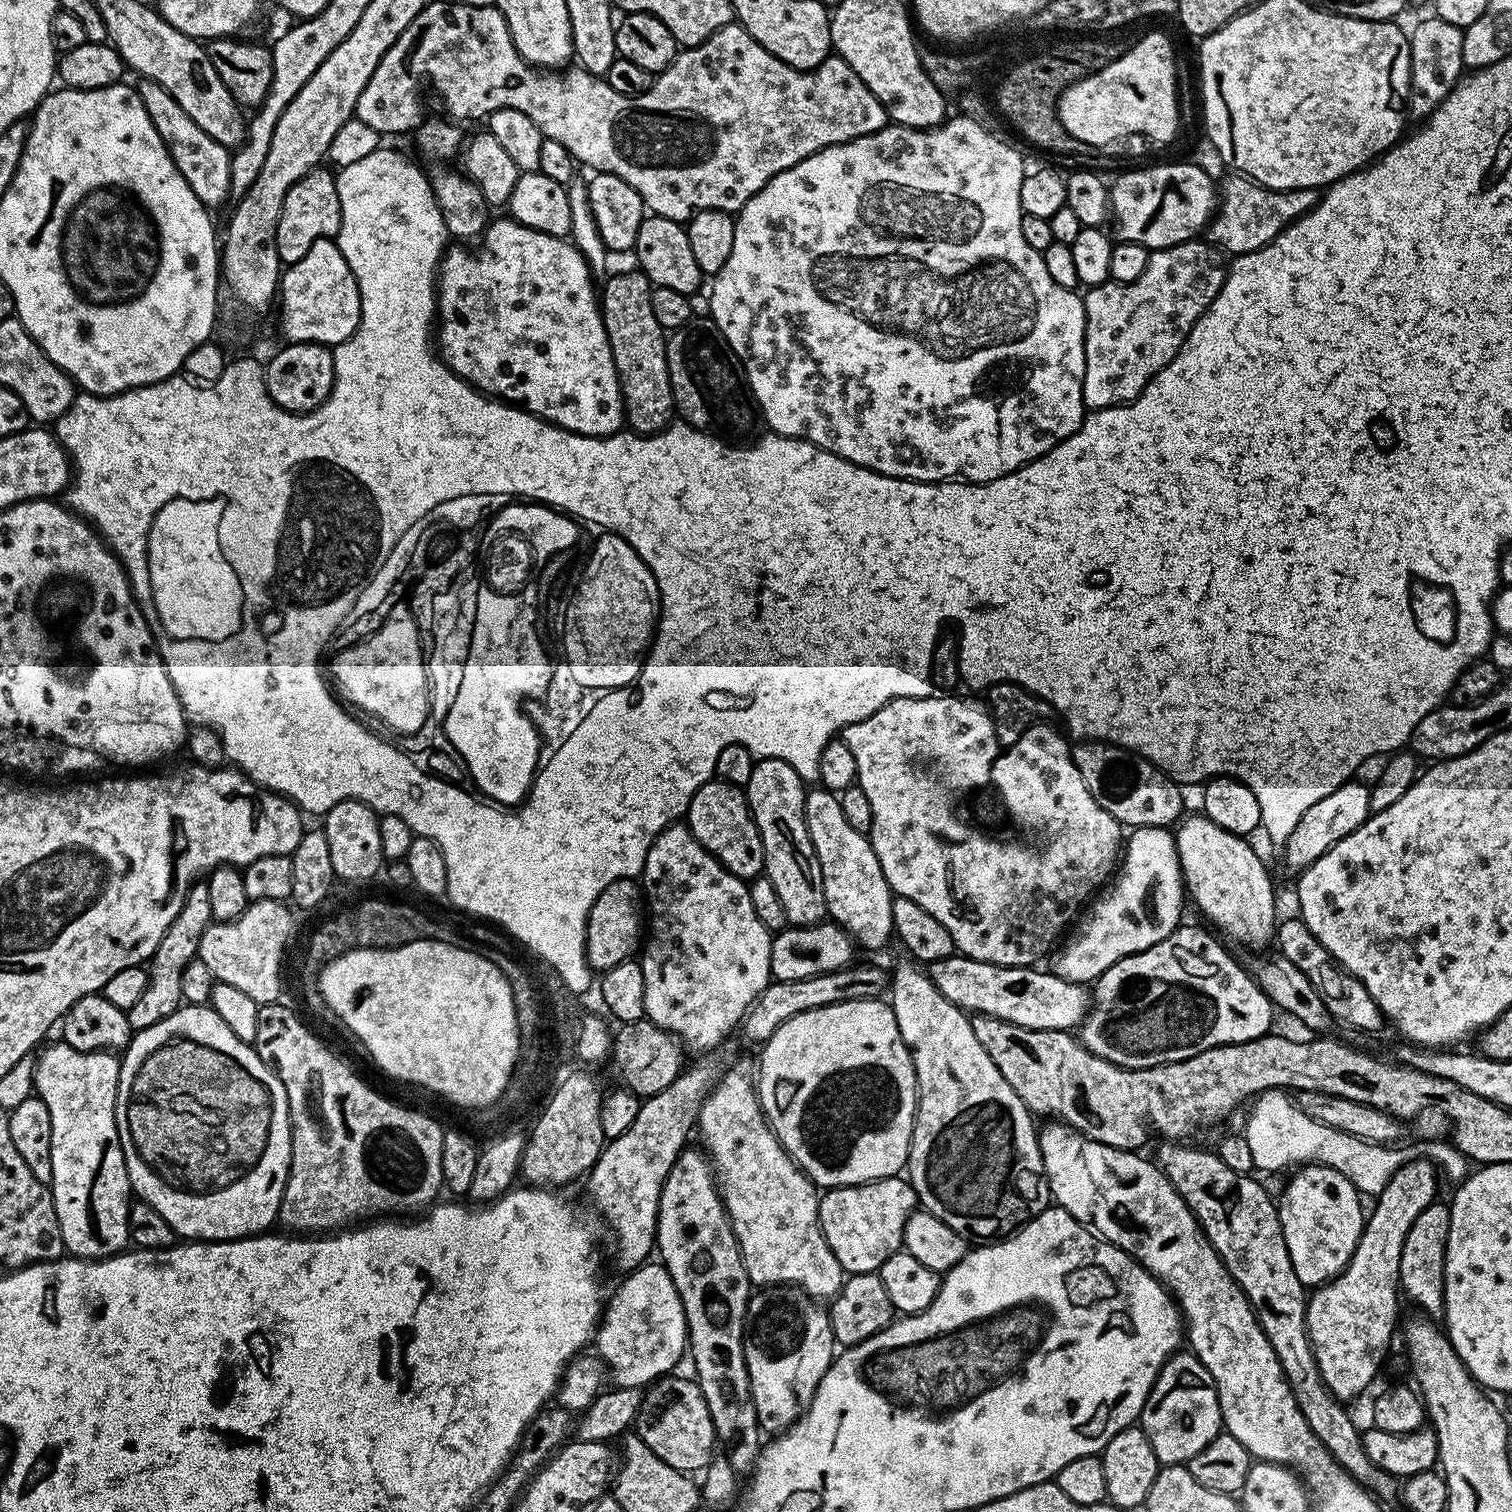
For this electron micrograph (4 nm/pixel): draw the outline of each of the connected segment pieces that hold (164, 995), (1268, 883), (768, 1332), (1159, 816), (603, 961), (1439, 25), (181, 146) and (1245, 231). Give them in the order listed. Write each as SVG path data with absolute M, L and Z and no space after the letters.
M197 882L188 889L188 897L184 899L182 910L178 910L178 918L174 918L174 922L170 922L170 930L166 930L162 942L158 942L158 950L147 965L148 981L146 990L142 990L142 998L138 998L138 1002L134 1002L134 1006L130 1006L126 1010L129 1024L134 1030L154 1026L158 1022L162 1022L162 1018L166 1018L180 1009L184 1000L182 970L186 970L186 966L191 960L199 957L202 934L206 934L208 925L211 923L213 923L213 919L208 885L204 882Z
M1203 814L1185 815L1179 821L1174 835L1181 874L1191 903L1192 900L1196 903L1197 910L1213 924L1211 927L1217 933L1225 932L1230 939L1252 948L1248 950L1267 949L1264 947L1271 942L1272 931L1275 928L1277 931L1278 920L1276 924L1276 892L1272 889L1272 880L1268 877L1268 868L1264 865L1263 858L1247 844L1249 841L1245 837L1235 836L1228 830L1222 829Z
M787 1284L761 1287L753 1291L752 1297L748 1300L748 1317L744 1323L744 1357L746 1358L746 1370L750 1374L752 1401L756 1407L760 1427L765 1433L779 1434L796 1423L812 1404L820 1381L816 1378L813 1380L764 1380L764 1360L788 1360L789 1370L800 1372L804 1368L804 1360L828 1362L833 1359L837 1351L838 1345L832 1339L832 1323L827 1311L823 1307L820 1309L816 1304L819 1303L800 1287Z
M1085 740L1077 745L1072 748L1072 761L1078 766L1078 774L1082 774L1082 782L1086 782L1086 790L1094 794L1094 802L1121 826L1132 830L1140 827L1171 829L1185 815L1181 785L1169 780L1168 773L1158 766L1127 748L1105 744L1102 740Z
M635 879L610 882L610 886L606 886L602 894L598 894L588 915L586 933L588 967L603 970L618 966L618 962L629 959L641 947L642 929L645 924L646 904L642 899L641 885Z
M1439 18L1424 20L1416 29L1411 29L1408 45L1410 46L1410 94L1408 95L1408 112L1411 115L1427 118L1448 97L1450 90L1460 79L1464 68L1464 36L1458 26Z
M141 79L137 83L136 89L146 107L150 122L154 123L154 130L158 130L158 138L162 138L174 166L180 171L182 178L186 178L190 190L194 190L194 194L198 194L198 198L204 203L205 208L215 210L224 199L229 199L232 191L230 186L232 157L229 149L214 142L214 138L210 138L206 134L206 130L200 129L162 85L154 83L152 80Z
M1243 174L1225 175L1218 188L1216 214L1206 229L1207 243L1225 253L1232 252L1233 257L1265 248L1273 240L1277 240L1289 226L1312 211L1321 195L1319 188L1278 190L1262 186Z

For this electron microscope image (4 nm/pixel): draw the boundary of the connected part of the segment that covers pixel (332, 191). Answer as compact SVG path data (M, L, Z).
M317 166L307 172L303 178L286 194L286 202L282 206L282 214L278 222L276 245L281 261L285 265L298 262L314 242L335 237L340 230L340 199L336 189L335 175L327 172L324 166Z

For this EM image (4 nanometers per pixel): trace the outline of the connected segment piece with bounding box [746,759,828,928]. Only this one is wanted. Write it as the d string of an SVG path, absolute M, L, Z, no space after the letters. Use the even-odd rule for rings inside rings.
M757 759L754 774L750 774L750 782L746 785L746 795L748 808L752 811L764 847L763 875L767 876L774 890L778 890L778 898L782 901L782 910L786 910L789 925L805 928L821 923L825 919L828 907L822 890L822 870L818 866L816 851L810 842L810 834L804 821L805 781L800 779L800 775L785 760Z

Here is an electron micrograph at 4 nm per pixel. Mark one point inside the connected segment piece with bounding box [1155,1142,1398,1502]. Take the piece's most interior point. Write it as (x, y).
(1243, 1223)

